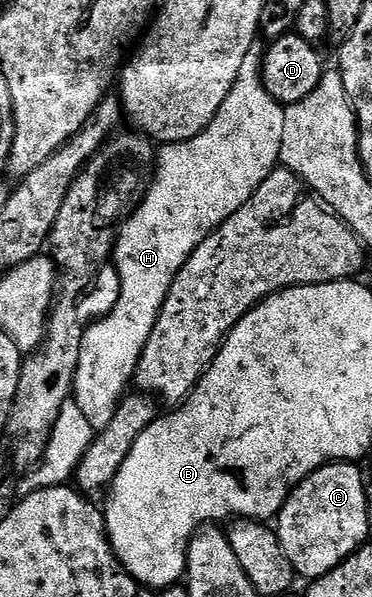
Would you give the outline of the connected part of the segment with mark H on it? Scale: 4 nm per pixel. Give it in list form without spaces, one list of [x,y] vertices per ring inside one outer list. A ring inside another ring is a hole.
[[[257,52],[245,57],[231,92],[227,92],[227,100],[223,100],[215,120],[211,120],[211,124],[207,124],[199,136],[186,142],[170,142],[156,151],[153,181],[145,191],[145,199],[119,227],[115,262],[117,258],[117,278],[121,281],[121,291],[109,314],[91,323],[85,331],[80,331],[79,364],[73,377],[71,395],[80,411],[87,416],[91,428],[97,432],[111,424],[117,405],[126,397],[128,390],[125,389],[134,381],[143,348],[147,348],[147,340],[151,340],[151,332],[159,320],[171,284],[183,264],[187,264],[195,248],[199,248],[199,244],[203,244],[203,240],[207,240],[207,236],[216,232],[228,218],[235,216],[235,212],[239,212],[239,208],[243,208],[243,204],[255,196],[259,184],[263,184],[263,180],[278,169],[285,107],[274,100],[271,92],[267,92],[265,82],[261,79],[261,60],[262,55]]]

